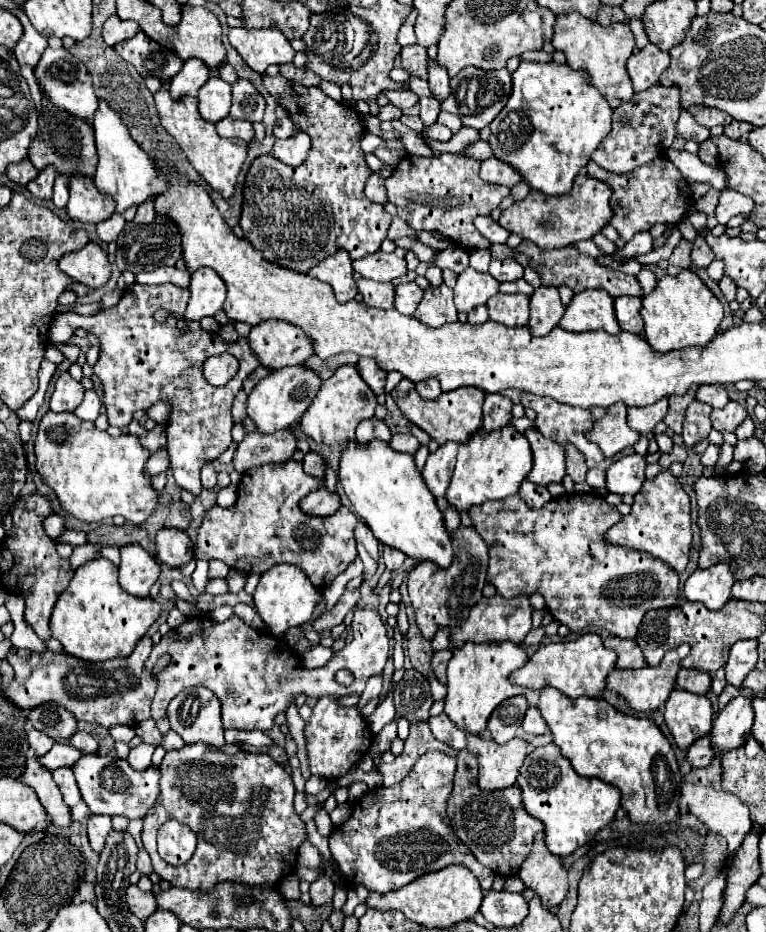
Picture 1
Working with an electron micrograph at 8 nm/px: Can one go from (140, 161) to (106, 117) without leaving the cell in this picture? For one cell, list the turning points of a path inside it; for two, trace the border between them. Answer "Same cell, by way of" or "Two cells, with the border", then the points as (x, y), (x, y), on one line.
Same cell, by way of (117, 143)

